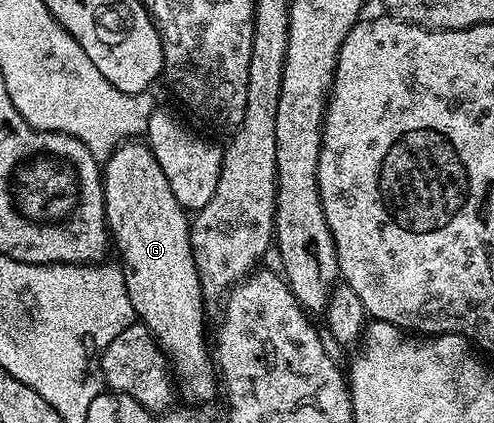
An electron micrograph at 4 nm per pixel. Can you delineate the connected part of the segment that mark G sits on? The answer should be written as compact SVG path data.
M129 138L120 143L108 155L102 164L104 177L104 217L108 223L108 231L114 241L114 248L120 251L119 263L124 270L126 290L130 294L132 311L150 329L156 343L168 357L174 369L178 388L184 391L185 401L204 402L216 396L218 376L214 364L208 361L210 356L210 340L204 337L204 291L198 278L198 270L194 262L194 254L190 246L190 216L186 209L174 198L174 190L170 190L170 182L166 182L166 174L162 174L162 166L158 166L155 151L147 143L136 138Z

